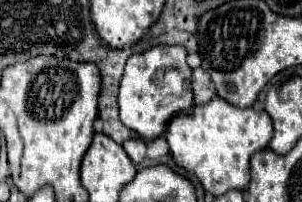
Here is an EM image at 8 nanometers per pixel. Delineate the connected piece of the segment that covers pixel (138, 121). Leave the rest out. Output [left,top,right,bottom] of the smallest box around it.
[118,44,194,140]

